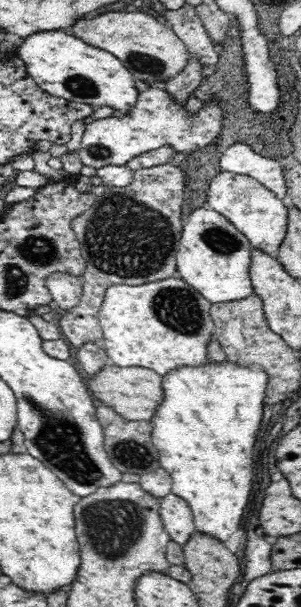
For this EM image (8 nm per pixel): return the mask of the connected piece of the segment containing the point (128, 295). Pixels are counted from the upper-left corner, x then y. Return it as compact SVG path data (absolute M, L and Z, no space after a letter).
M173 276L155 283L143 285L111 285L107 288L104 300L99 308L98 318L102 331L102 346L110 363L118 367L145 367L163 377L175 367L197 367L208 359L207 346L214 333L213 318L210 309L212 303L199 294L181 277Z

